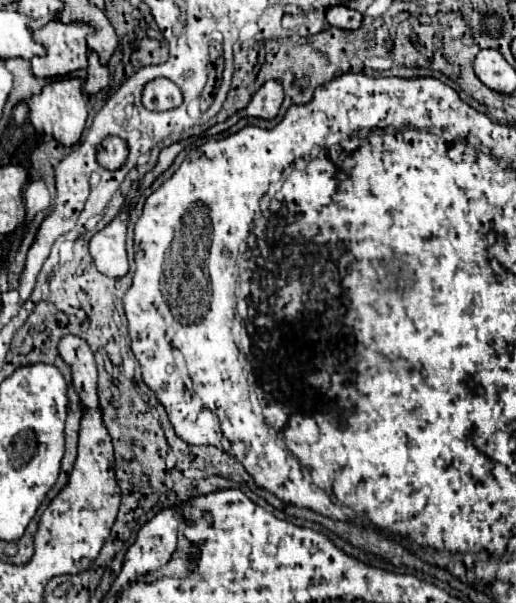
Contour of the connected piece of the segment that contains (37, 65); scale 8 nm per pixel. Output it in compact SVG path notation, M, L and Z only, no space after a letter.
M49 21L45 27L33 31L33 39L45 47L45 57L33 57L31 69L35 77L61 77L69 75L75 69L87 67L87 43L85 37L89 35L89 27L85 23L61 23L61 21Z

